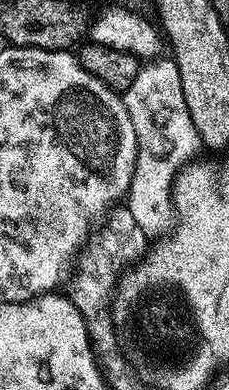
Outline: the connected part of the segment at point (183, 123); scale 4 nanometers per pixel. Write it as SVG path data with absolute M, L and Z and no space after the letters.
M161 57L146 62L135 81L131 81L123 93L123 98L131 125L135 125L137 142L135 169L127 196L127 215L135 221L138 232L159 237L168 232L175 222L173 183L182 167L198 158L197 150L202 150L203 144L191 121L191 113L187 111L183 81L179 81L176 59Z

